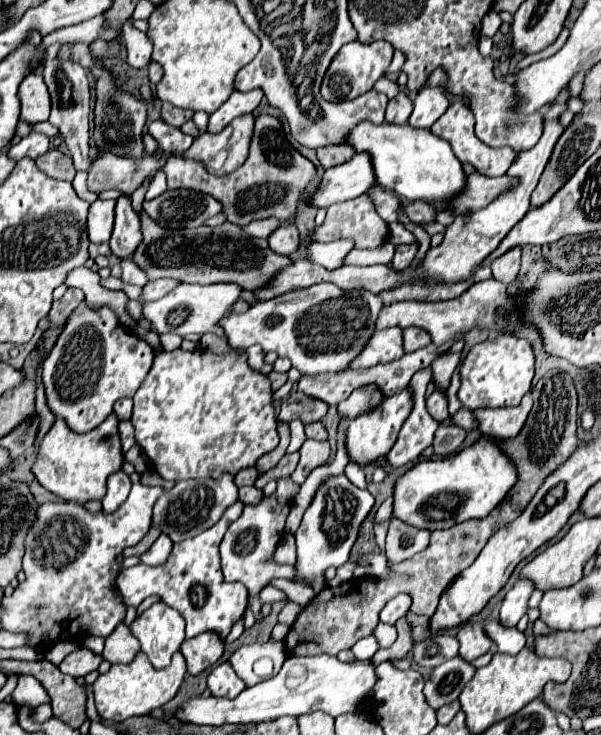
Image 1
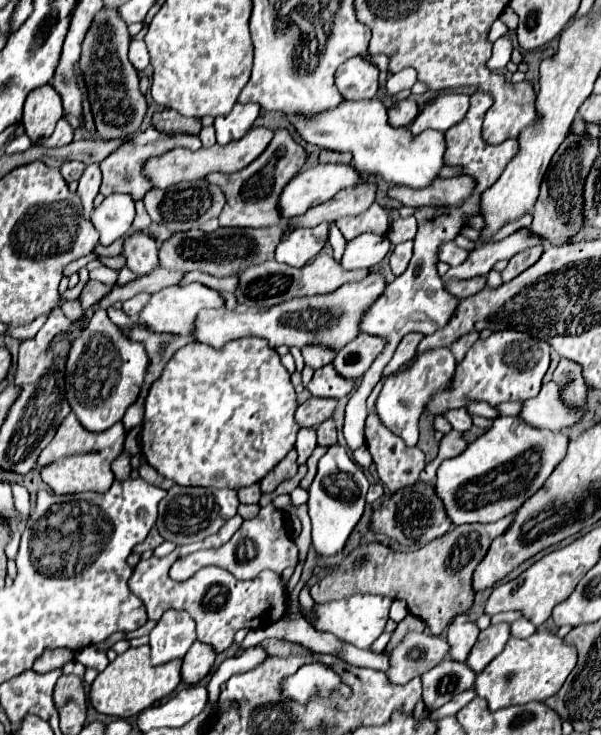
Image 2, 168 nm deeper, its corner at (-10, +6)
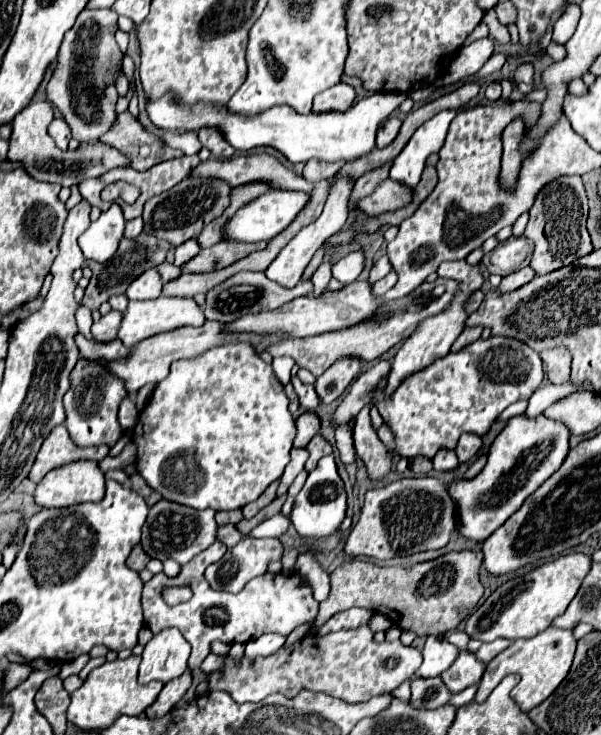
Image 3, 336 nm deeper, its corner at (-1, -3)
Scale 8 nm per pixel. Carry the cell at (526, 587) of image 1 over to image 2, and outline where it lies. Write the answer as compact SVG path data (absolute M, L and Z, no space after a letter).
M500 623L500 625L490 625L488 629L480 631L478 635L478 641L474 643L468 659L466 659L466 665L478 675L484 671L484 667L496 657L502 653L506 641L510 639L510 625L508 623Z

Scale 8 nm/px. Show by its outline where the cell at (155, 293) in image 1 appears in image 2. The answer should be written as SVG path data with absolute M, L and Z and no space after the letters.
M140 293L138 297L132 297L132 299L124 301L124 303L122 303L122 311L124 311L128 317L136 319L136 317L138 317L138 313L142 311L142 307L146 305L146 301L148 301L148 299L150 299L150 295L148 295L148 293Z

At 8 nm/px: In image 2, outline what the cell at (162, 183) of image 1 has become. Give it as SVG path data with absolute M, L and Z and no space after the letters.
M126 195L106 197L92 213L92 223L100 233L100 245L110 245L122 237L134 221L134 201Z

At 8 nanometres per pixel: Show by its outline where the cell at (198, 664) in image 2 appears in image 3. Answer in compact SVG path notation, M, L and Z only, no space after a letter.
M187 670L185 674L181 674L181 678L175 678L173 682L167 682L167 684L163 686L161 694L157 696L157 700L145 710L145 714L147 714L149 718L159 718L159 716L167 714L169 710L173 710L173 708L181 702L183 694L189 690L191 682L193 682L191 670Z

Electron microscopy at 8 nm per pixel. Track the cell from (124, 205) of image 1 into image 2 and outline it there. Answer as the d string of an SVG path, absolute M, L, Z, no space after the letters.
M134 233L124 245L126 267L136 275L148 275L158 267L158 245L144 233Z

